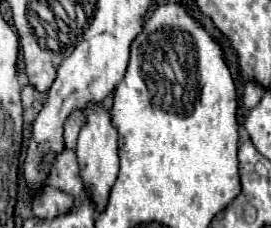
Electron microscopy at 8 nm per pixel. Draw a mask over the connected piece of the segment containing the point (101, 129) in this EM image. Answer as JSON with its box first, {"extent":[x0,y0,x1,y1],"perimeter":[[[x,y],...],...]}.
{"extent":[77,103,119,211],"perimeter":[[[89,103],[85,107],[85,125],[81,127],[79,141],[77,141],[77,159],[81,167],[81,177],[87,187],[93,191],[93,201],[101,211],[109,199],[109,191],[119,173],[119,149],[117,149],[117,129],[111,121],[111,113],[103,103]]]}

